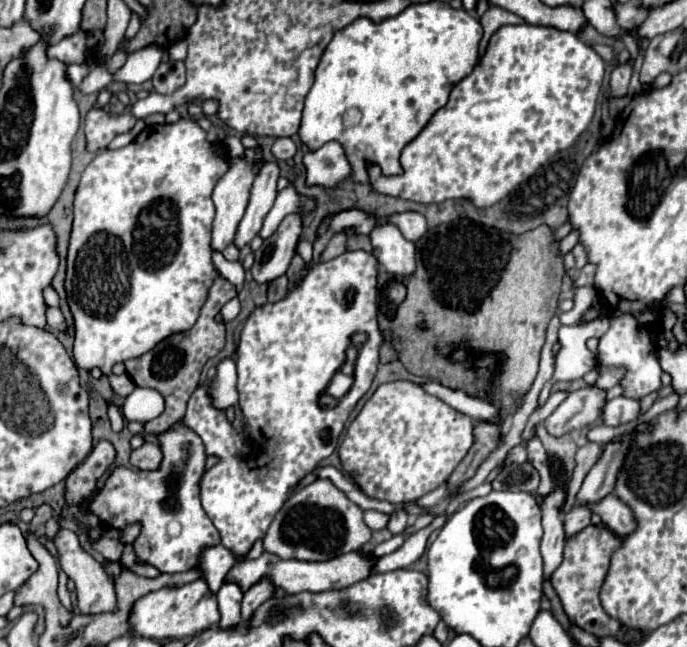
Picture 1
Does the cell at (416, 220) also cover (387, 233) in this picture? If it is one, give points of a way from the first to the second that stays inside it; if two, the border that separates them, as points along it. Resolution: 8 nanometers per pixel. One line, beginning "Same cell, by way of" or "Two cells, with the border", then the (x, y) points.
Two cells, with the border (388, 219), (390, 222), (392, 222), (392, 224), (395, 224), (400, 229), (402, 236), (404, 236), (406, 240), (410, 240), (410, 242), (415, 243)

